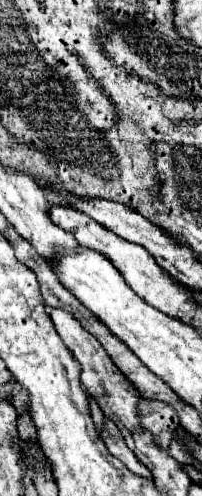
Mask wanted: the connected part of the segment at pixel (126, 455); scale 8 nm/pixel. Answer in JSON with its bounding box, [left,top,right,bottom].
[100,418,152,478]

